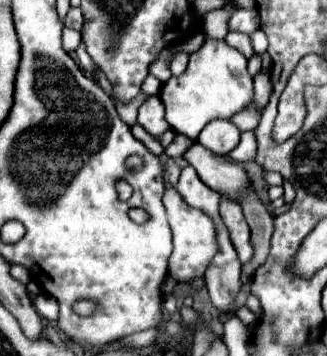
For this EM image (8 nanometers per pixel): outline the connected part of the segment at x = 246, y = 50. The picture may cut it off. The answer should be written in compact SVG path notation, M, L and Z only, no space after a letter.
M229 32L225 36L225 40L227 40L229 46L237 48L245 58L251 58L255 54L253 52L253 46L251 46L251 38L247 34L243 34L243 32Z

